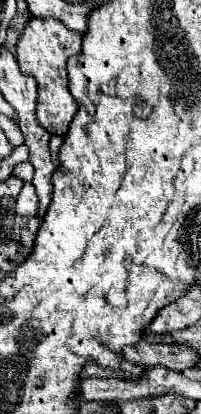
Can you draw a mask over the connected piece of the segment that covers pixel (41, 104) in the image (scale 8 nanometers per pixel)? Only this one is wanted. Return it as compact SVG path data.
M32 17L26 23L24 33L18 37L18 43L16 43L16 61L20 65L20 71L26 75L32 75L38 83L38 101L36 101L38 123L48 133L62 135L62 137L66 135L68 125L78 111L78 103L68 91L66 61L70 55L76 55L80 51L80 43L82 43L80 33L70 31L56 19L40 19L40 17Z

